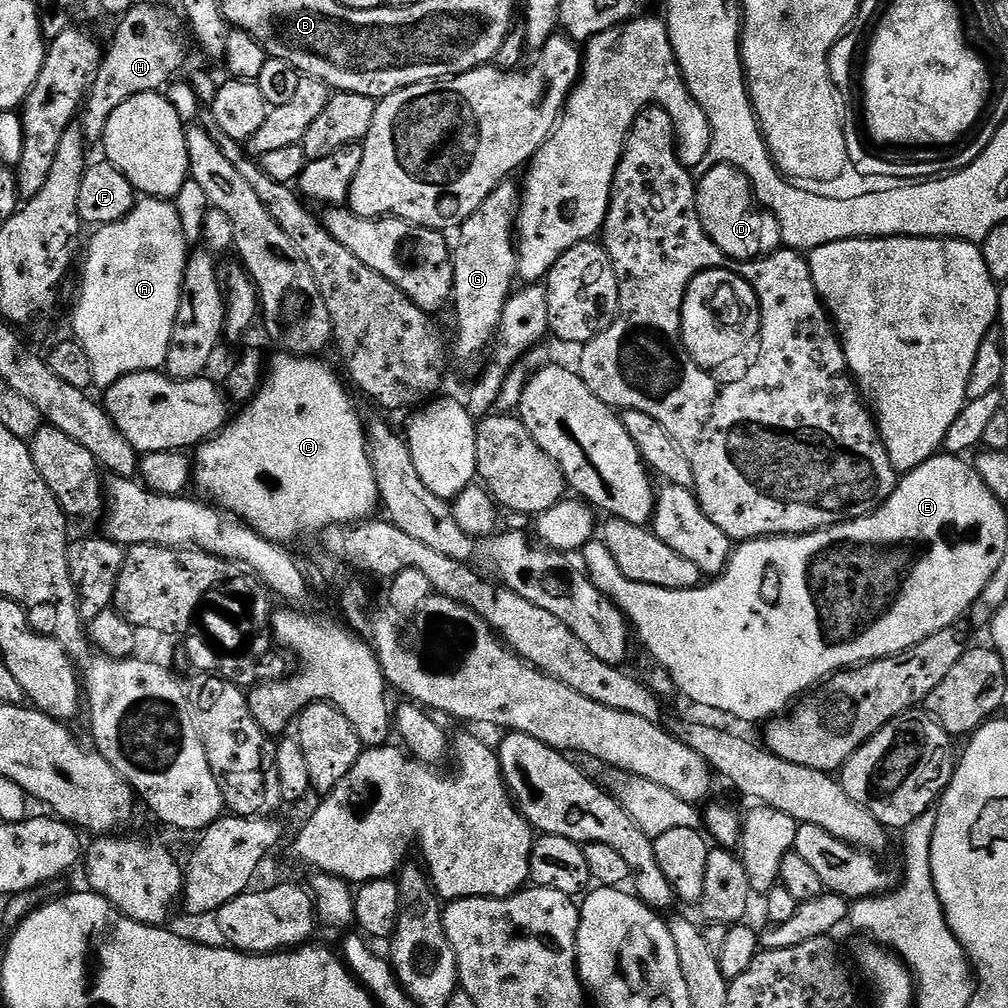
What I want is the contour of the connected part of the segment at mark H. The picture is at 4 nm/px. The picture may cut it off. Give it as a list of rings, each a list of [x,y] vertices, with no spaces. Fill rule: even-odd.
[[[137,3],[131,10],[125,12],[123,16],[119,17],[118,23],[120,24],[116,28],[116,33],[112,36],[112,45],[107,45],[106,55],[103,60],[100,61],[100,69],[96,72],[95,78],[92,80],[92,86],[88,90],[88,95],[78,113],[78,126],[84,131],[85,141],[96,142],[103,141],[104,131],[106,130],[106,122],[110,118],[110,114],[114,114],[114,110],[118,110],[118,106],[122,106],[122,102],[126,102],[131,96],[137,96],[143,92],[160,92],[163,89],[163,84],[168,84],[172,80],[172,75],[179,70],[184,64],[184,40],[180,37],[180,24],[182,28],[182,20],[179,15],[175,16],[168,8],[155,8],[152,4],[140,4]]]

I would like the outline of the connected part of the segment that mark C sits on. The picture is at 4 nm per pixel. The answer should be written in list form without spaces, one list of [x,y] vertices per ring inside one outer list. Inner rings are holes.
[[[277,351],[276,357],[269,359],[266,364],[264,379],[260,381],[260,388],[252,395],[252,399],[239,409],[240,413],[233,415],[228,423],[210,440],[195,449],[194,459],[190,464],[190,480],[200,492],[205,492],[207,499],[213,505],[219,506],[223,511],[233,515],[237,520],[249,524],[262,538],[272,540],[276,544],[291,545],[291,540],[299,536],[308,536],[311,532],[320,534],[325,528],[333,524],[354,524],[357,521],[367,521],[372,512],[380,504],[378,484],[374,478],[372,463],[368,457],[368,437],[366,435],[365,421],[360,421],[348,392],[344,389],[345,381],[336,377],[336,372],[328,364],[323,364],[320,358],[301,358],[293,356],[291,352]]]

